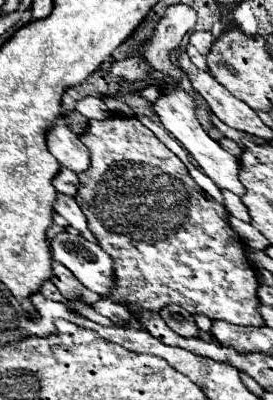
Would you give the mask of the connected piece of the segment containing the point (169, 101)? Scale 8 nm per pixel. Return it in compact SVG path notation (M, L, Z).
M168 89L156 103L154 103L154 111L158 113L162 125L176 137L178 143L182 143L190 155L196 159L198 167L220 187L220 189L228 189L232 193L242 197L246 193L246 189L242 187L240 179L238 179L238 159L234 155L230 155L228 151L224 151L212 137L208 137L202 129L202 125L198 123L196 117L196 101L190 93L182 91L182 89Z

